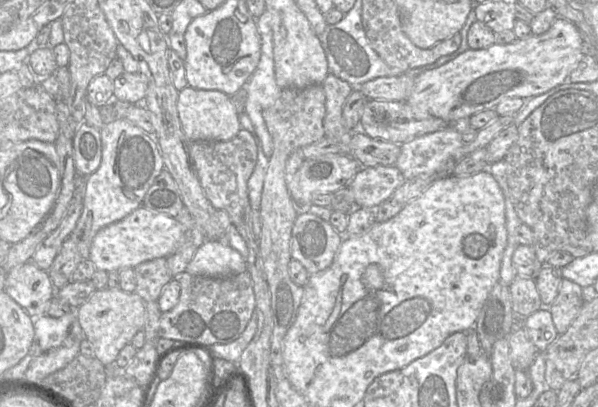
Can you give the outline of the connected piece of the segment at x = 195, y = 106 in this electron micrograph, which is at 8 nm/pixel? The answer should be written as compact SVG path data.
M186 86L178 93L178 116L189 143L193 141L228 141L241 129L239 114L230 96L217 90L199 90Z

